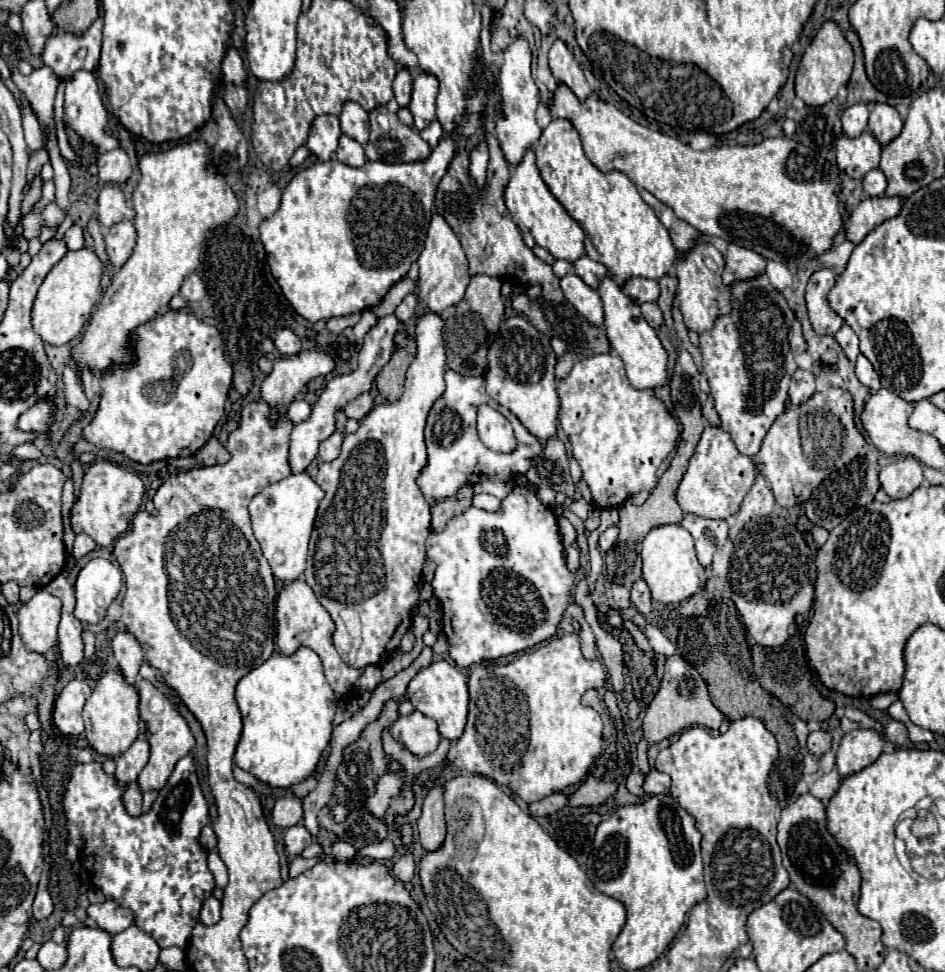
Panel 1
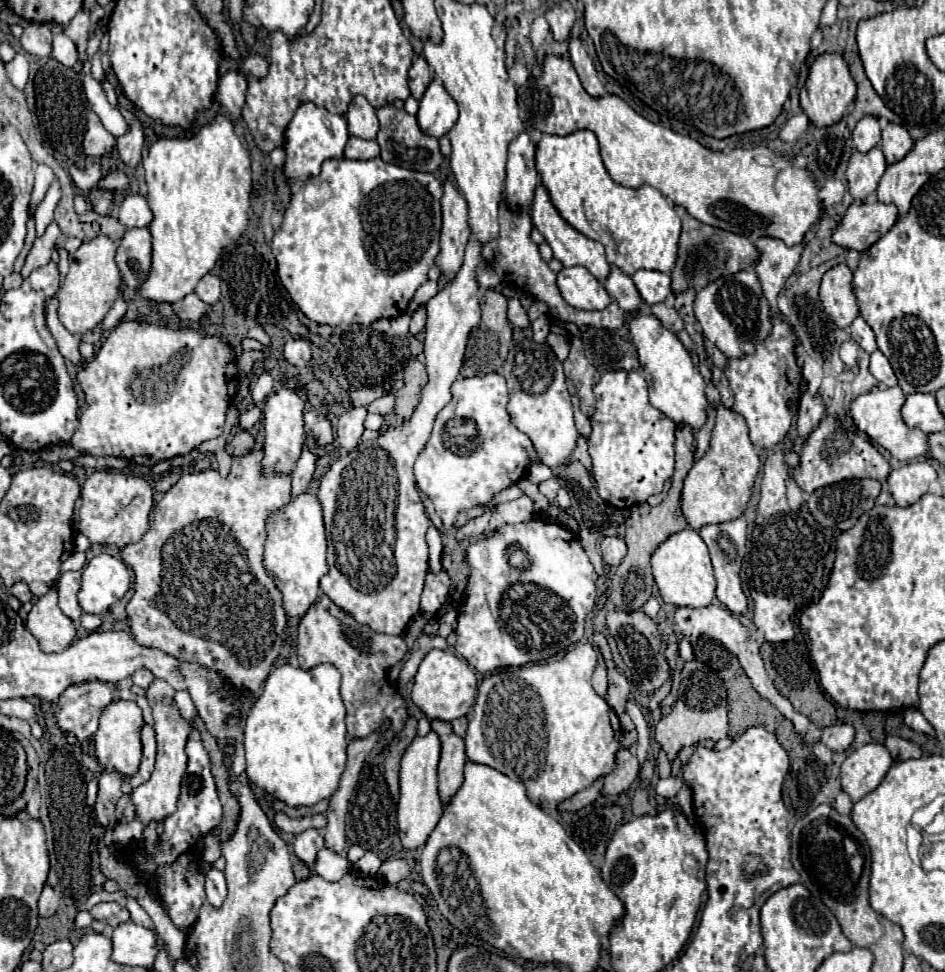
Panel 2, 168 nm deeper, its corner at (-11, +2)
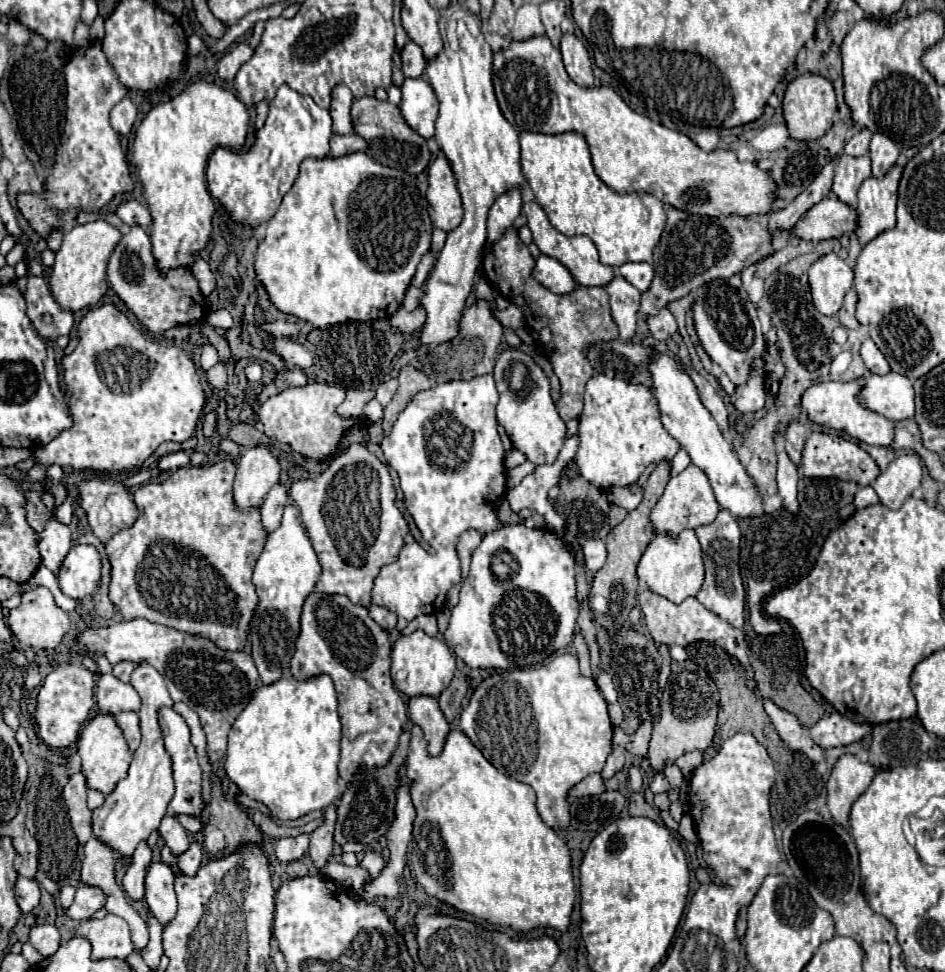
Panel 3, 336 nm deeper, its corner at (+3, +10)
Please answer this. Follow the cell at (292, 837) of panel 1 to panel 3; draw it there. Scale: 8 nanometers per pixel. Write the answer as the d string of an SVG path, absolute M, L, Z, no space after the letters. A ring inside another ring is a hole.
M301 833L297 837L283 837L275 843L275 855L279 861L289 863L295 859L301 859L309 849L309 835Z

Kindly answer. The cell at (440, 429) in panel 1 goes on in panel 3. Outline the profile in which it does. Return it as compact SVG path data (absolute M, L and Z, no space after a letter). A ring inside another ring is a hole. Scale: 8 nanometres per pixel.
M491 373L473 377L469 381L459 379L459 381L439 383L427 391L417 393L417 397L413 397L413 401L409 401L409 405L397 415L391 433L387 433L381 441L385 459L399 473L399 487L405 495L407 511L413 515L421 535L433 549L433 553L427 553L425 549L419 547L417 553L413 553L415 545L407 547L407 555L401 553L401 559L407 557L407 561L385 565L375 579L373 603L391 609L397 615L399 619L397 631L403 631L407 623L413 621L417 615L437 613L445 603L445 593L449 591L449 587L461 581L459 559L455 553L457 535L463 533L465 529L477 529L481 535L485 535L501 527L495 515L495 501L505 493L505 465L503 465L505 447L499 435L495 405L497 405L497 389Z

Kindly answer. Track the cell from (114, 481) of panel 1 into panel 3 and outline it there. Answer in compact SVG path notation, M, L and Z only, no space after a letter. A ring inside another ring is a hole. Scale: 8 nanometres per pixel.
M93 477L93 479L81 481L77 491L79 491L79 505L87 515L87 523L91 525L95 537L99 537L103 543L109 541L115 533L119 533L123 529L129 529L139 517L135 501L133 501L129 489L121 481Z

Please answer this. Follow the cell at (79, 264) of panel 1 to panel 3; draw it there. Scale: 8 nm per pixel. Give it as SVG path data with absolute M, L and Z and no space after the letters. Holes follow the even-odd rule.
M93 221L85 225L75 225L69 233L65 233L61 249L57 251L55 265L49 275L49 289L53 299L61 305L61 309L75 313L85 307L97 305L107 291L107 261L119 243L121 233L105 221Z

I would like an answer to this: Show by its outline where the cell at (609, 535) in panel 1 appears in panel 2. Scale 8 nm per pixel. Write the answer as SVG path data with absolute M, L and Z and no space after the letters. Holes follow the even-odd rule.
M605 537L601 541L601 555L609 567L617 567L627 553L625 541L621 537Z

